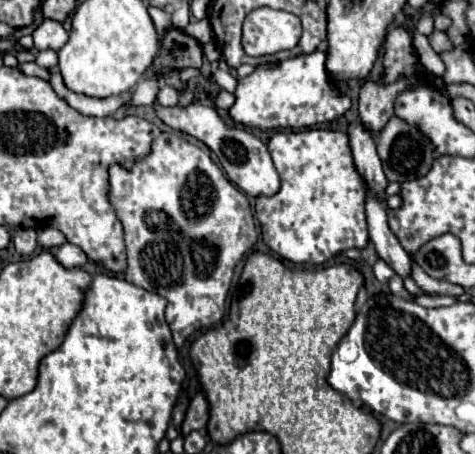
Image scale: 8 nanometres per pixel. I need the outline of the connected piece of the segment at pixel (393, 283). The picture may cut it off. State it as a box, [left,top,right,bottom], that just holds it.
[388,274,412,300]

